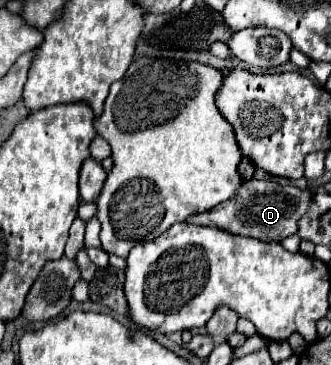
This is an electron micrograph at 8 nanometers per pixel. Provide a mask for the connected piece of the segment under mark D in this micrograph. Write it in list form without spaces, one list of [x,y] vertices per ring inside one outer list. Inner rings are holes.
[[[251,178],[241,182],[237,194],[229,198],[229,202],[223,202],[221,206],[215,206],[205,214],[193,214],[193,218],[189,218],[189,224],[207,224],[245,238],[257,238],[263,242],[281,242],[283,238],[297,232],[297,222],[307,212],[309,202],[311,202],[309,190],[299,190],[295,186],[281,186],[271,180]]]

